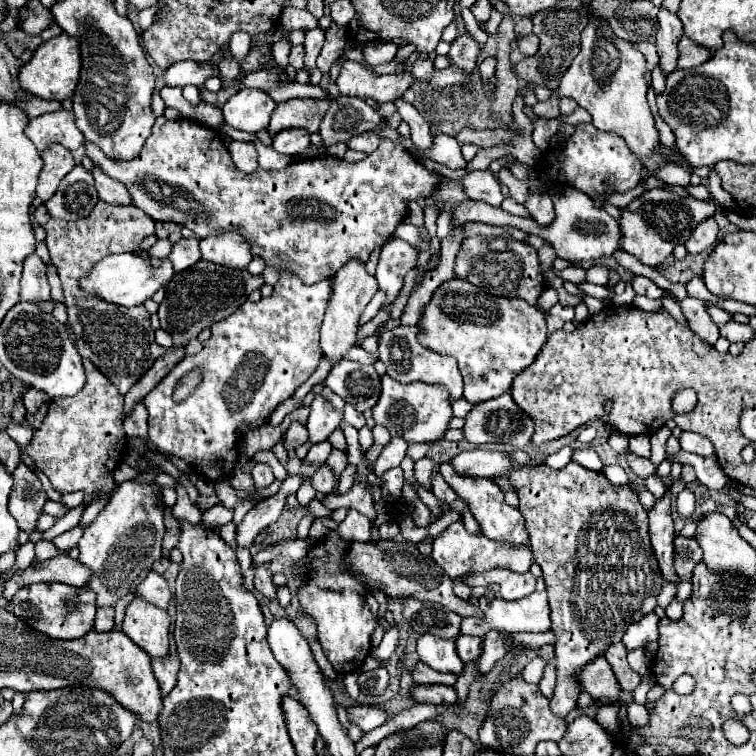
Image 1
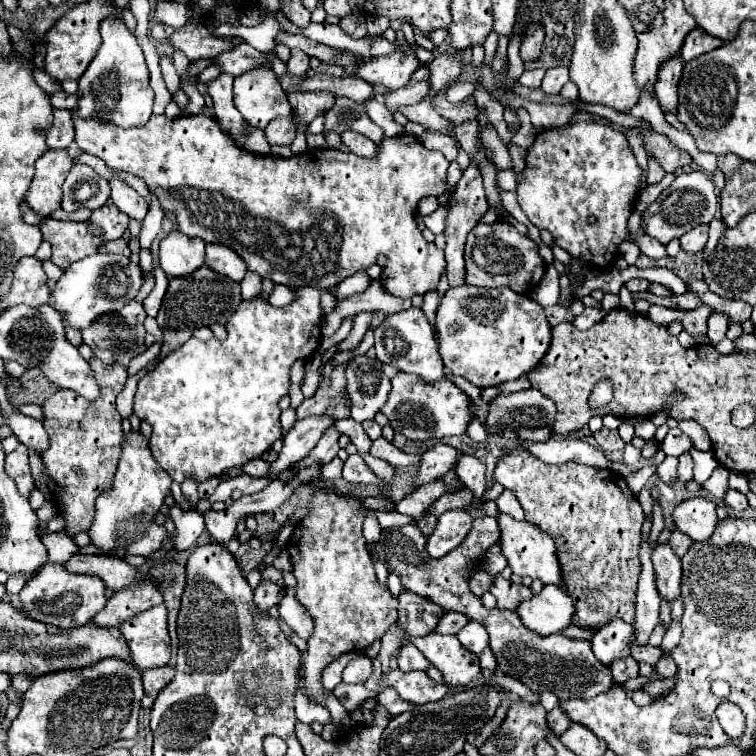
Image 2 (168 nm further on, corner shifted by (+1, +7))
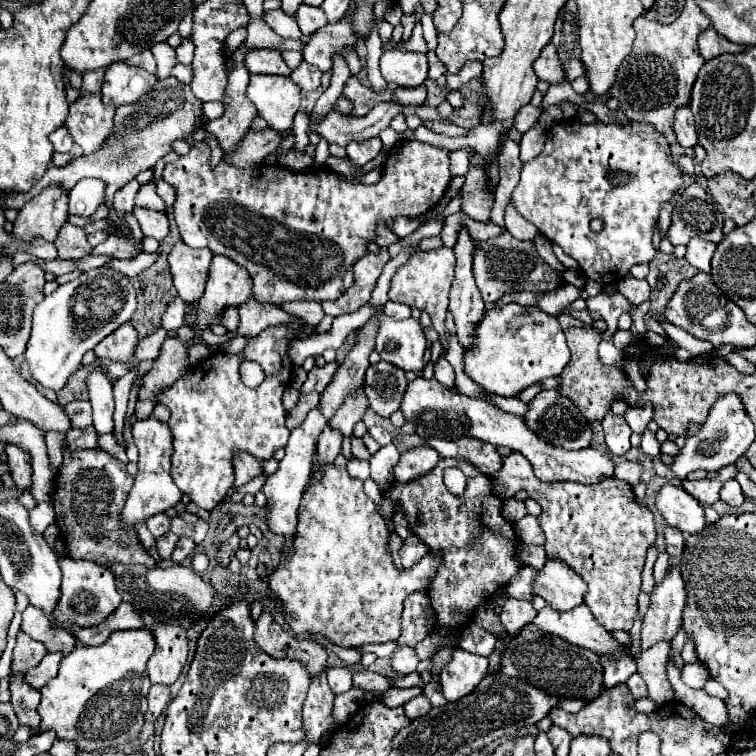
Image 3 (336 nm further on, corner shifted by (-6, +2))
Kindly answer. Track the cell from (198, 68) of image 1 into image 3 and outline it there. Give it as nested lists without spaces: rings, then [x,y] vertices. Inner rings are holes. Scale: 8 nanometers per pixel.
[[[252,50],[244,58],[244,66],[250,74],[282,74],[290,76],[290,68],[282,60],[278,50]]]

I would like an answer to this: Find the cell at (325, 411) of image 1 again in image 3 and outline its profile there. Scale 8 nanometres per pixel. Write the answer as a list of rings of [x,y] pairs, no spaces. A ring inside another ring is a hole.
[[[318,408],[310,410],[306,420],[298,428],[292,430],[288,446],[286,446],[286,456],[280,460],[280,468],[274,474],[270,474],[264,482],[264,486],[262,486],[262,492],[268,498],[268,502],[266,502],[266,506],[268,506],[268,526],[270,526],[270,530],[274,530],[278,534],[294,536],[294,532],[296,532],[298,504],[302,500],[304,486],[310,480],[312,456],[314,456],[314,450],[318,446],[318,438],[322,434],[324,426],[326,426],[326,418],[320,414],[320,410]]]

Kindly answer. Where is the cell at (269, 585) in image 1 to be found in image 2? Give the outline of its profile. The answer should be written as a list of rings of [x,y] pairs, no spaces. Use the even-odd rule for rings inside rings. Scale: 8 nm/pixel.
[[[263,581],[257,589],[255,589],[255,603],[259,607],[261,613],[269,613],[271,607],[279,605],[279,601],[283,599],[283,589],[271,581]]]

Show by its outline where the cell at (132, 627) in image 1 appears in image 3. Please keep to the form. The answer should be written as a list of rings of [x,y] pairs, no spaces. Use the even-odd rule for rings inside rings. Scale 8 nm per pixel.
[[[152,626],[156,648],[148,660],[148,678],[152,684],[174,684],[186,664],[188,640],[180,626]]]

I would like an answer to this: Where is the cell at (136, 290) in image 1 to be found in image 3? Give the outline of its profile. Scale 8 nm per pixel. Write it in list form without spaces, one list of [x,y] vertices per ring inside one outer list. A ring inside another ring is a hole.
[[[110,266],[82,272],[76,280],[58,286],[34,310],[32,336],[24,352],[32,368],[32,376],[44,388],[60,390],[70,374],[80,366],[82,356],[92,350],[104,336],[112,334],[120,324],[128,322],[136,312],[136,288],[132,278]]]

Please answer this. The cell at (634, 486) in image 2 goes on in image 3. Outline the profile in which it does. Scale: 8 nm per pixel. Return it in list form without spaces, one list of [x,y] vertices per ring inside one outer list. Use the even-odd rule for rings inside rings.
[[[726,394],[712,406],[708,414],[708,422],[702,424],[702,430],[696,436],[686,440],[686,444],[680,448],[680,454],[674,456],[674,462],[670,468],[678,478],[686,474],[686,460],[688,460],[688,474],[700,468],[718,470],[722,466],[734,464],[748,450],[752,440],[754,440],[754,424],[746,416],[740,398],[736,394]]]

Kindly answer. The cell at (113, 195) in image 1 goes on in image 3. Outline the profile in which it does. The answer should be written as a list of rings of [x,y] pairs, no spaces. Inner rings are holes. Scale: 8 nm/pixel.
[[[134,208],[134,218],[138,220],[144,236],[152,236],[156,240],[166,238],[168,234],[168,218],[164,212],[156,212],[150,208]]]

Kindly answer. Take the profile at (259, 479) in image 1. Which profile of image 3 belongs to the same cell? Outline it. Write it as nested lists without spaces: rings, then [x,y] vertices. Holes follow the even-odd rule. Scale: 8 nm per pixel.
[[[240,454],[240,458],[236,458],[236,480],[234,480],[234,488],[250,482],[252,478],[256,478],[260,474],[264,474],[262,462],[256,460],[256,458],[252,458],[250,454]]]

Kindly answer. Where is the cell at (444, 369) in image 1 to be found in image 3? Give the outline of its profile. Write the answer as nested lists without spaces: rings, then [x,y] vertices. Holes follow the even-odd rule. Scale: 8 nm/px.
[[[382,318],[376,336],[376,352],[384,362],[390,362],[402,370],[420,372],[424,368],[426,338],[416,318],[392,320]]]

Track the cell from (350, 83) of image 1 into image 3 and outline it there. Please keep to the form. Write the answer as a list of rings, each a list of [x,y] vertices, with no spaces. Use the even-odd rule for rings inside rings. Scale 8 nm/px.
[[[384,52],[380,58],[384,80],[396,86],[420,86],[428,78],[428,60],[422,52]]]

